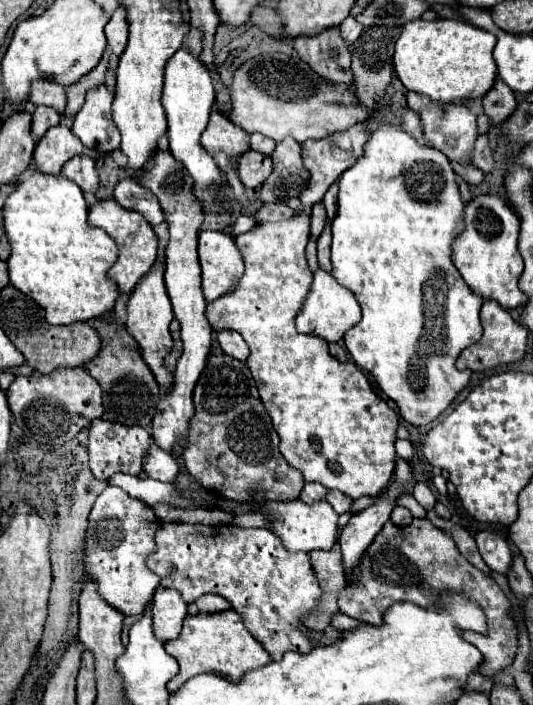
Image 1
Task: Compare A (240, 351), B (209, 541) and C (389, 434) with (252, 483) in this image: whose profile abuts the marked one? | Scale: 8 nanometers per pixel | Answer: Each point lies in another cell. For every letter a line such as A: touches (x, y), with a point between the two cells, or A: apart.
A: touches (232, 357)
B: apart
C: touches (272, 424)

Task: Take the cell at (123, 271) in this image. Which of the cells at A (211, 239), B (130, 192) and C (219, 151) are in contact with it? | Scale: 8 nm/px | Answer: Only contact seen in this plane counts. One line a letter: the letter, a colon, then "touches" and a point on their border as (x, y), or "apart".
A: apart
B: touches (133, 211)
C: apart

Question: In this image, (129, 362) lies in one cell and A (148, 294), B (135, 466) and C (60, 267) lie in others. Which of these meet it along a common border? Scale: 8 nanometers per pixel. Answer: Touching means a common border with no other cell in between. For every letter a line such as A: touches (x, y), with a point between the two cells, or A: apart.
A: touches (142, 357)
B: touches (128, 425)
C: touches (100, 317)

